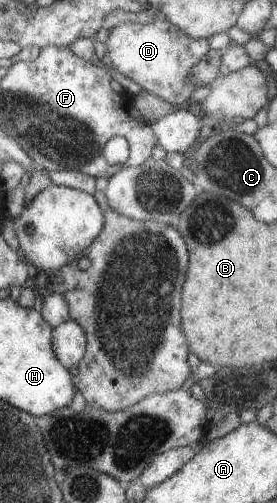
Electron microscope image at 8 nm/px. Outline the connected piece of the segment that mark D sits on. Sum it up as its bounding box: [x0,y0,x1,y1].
[105,18,211,108]

